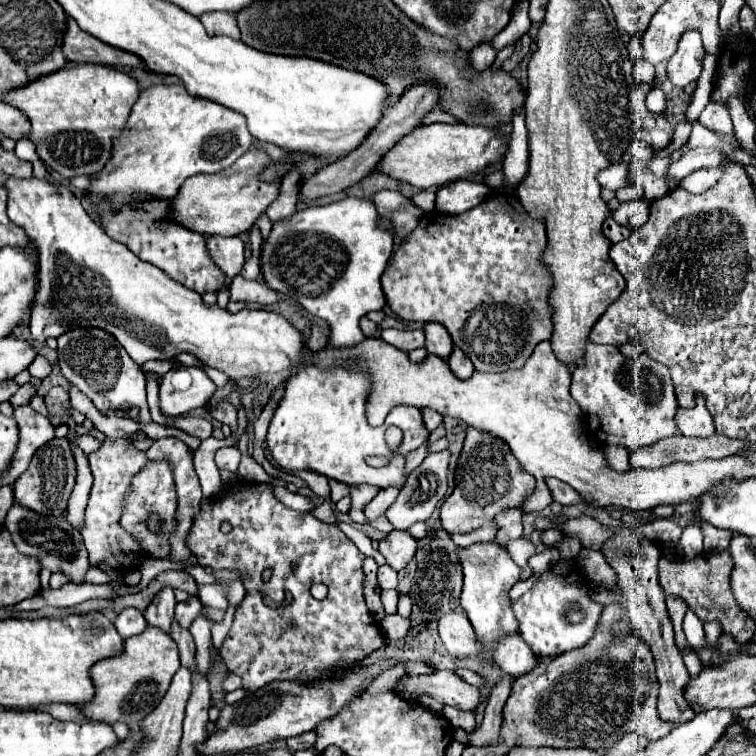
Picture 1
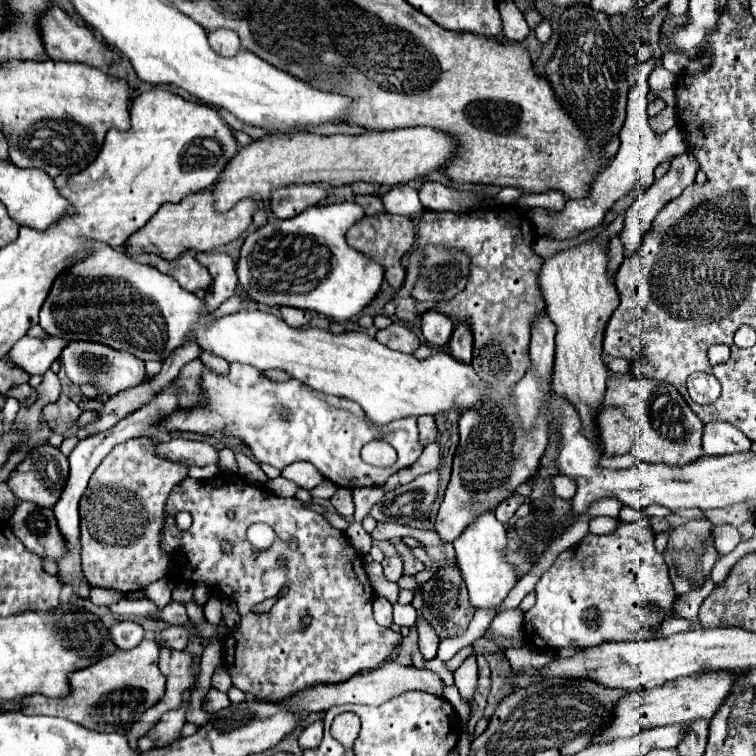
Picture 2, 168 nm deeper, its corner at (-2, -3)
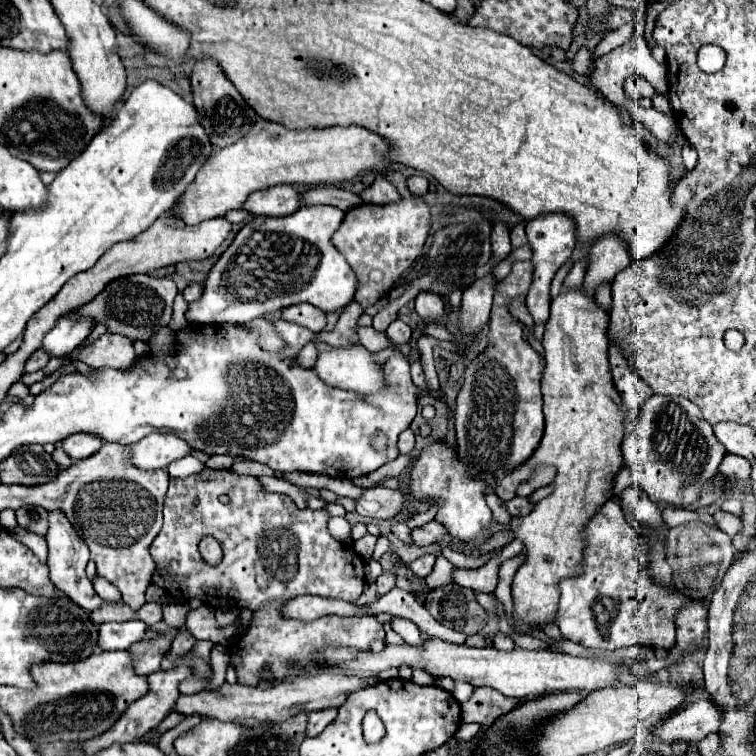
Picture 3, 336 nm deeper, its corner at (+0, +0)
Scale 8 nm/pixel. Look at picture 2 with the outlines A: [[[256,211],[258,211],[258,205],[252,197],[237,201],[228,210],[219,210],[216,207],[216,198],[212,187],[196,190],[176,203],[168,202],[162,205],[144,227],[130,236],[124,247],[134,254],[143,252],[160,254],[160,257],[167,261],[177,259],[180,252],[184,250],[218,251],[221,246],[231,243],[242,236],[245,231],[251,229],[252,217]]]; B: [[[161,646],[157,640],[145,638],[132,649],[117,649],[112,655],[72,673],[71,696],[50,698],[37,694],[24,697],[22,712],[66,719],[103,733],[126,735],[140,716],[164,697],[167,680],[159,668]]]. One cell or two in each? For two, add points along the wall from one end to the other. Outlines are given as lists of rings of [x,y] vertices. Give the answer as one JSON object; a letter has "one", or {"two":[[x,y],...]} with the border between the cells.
{"A":"one","B":"one"}

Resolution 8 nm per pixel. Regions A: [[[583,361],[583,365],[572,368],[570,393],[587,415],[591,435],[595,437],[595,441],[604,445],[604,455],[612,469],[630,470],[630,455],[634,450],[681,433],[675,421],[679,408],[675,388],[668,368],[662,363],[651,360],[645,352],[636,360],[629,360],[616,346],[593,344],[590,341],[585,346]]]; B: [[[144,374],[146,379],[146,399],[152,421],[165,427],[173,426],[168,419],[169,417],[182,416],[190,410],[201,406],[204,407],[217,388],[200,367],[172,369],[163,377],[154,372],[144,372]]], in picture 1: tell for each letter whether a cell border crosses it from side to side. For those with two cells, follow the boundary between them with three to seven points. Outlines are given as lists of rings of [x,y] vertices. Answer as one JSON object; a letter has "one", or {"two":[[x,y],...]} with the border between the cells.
{"A":{"two":[[604,446],[621,444],[630,453]]},"B":{"two":[[161,377],[158,386],[158,408],[167,418]]}}

